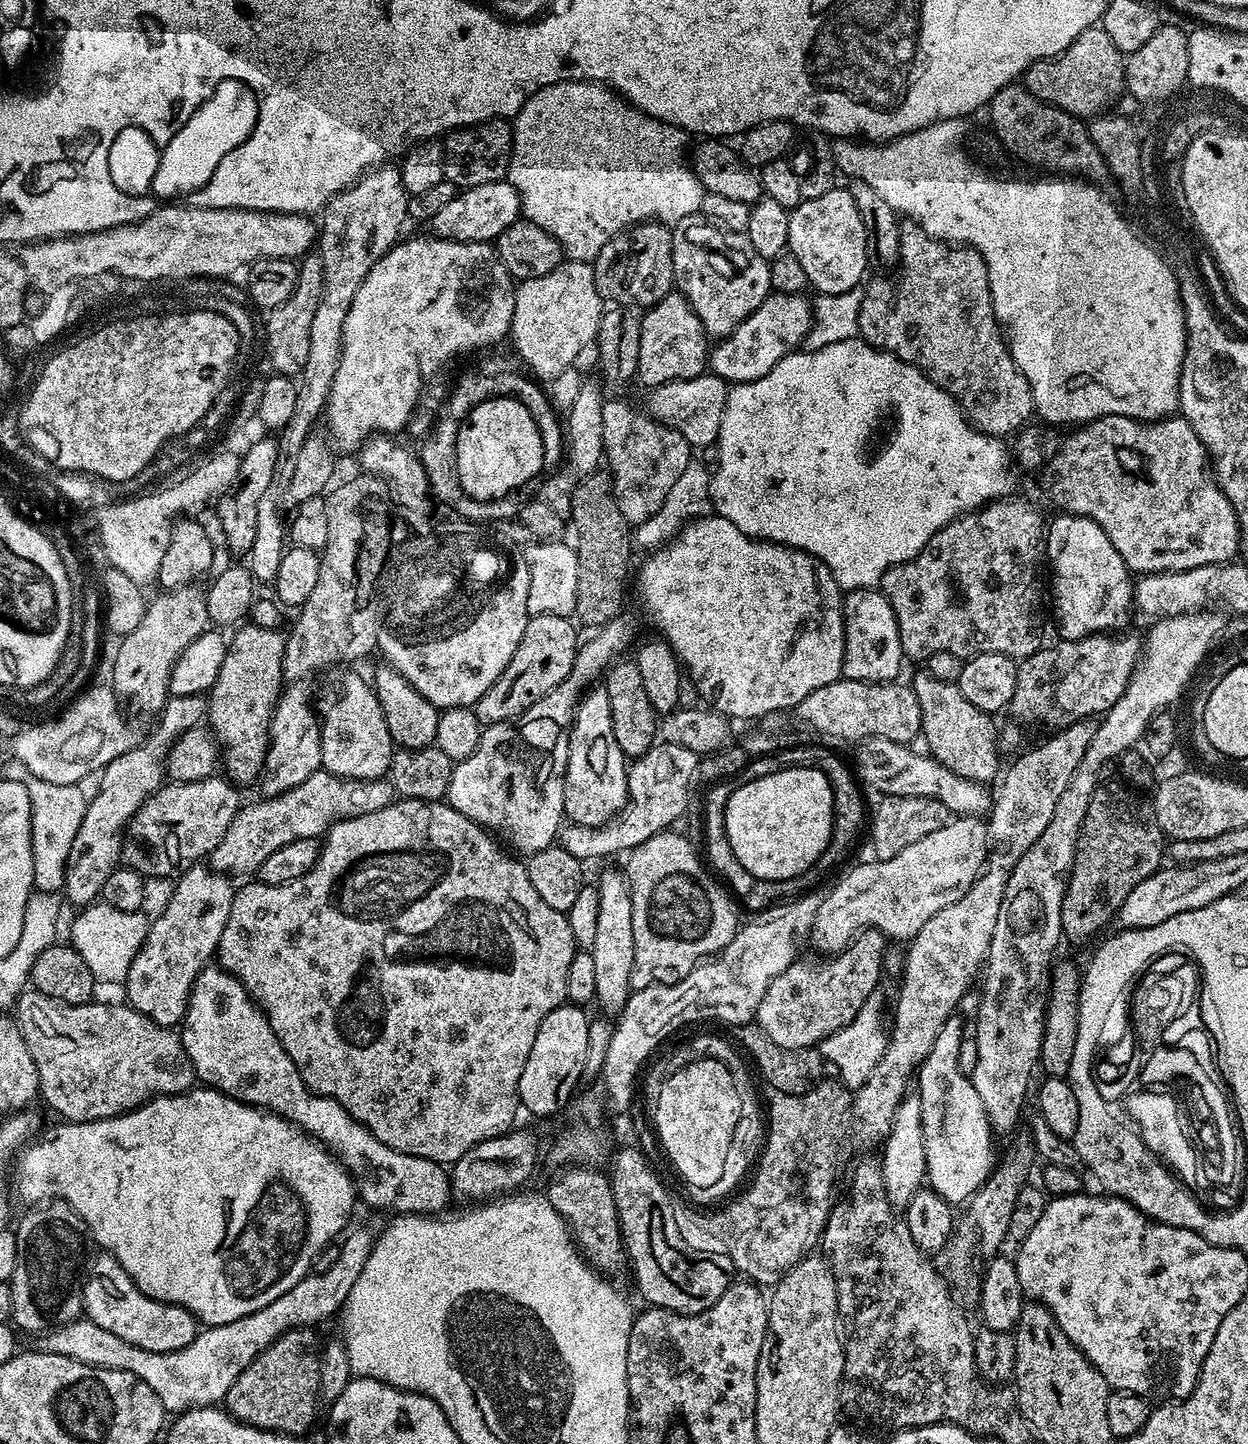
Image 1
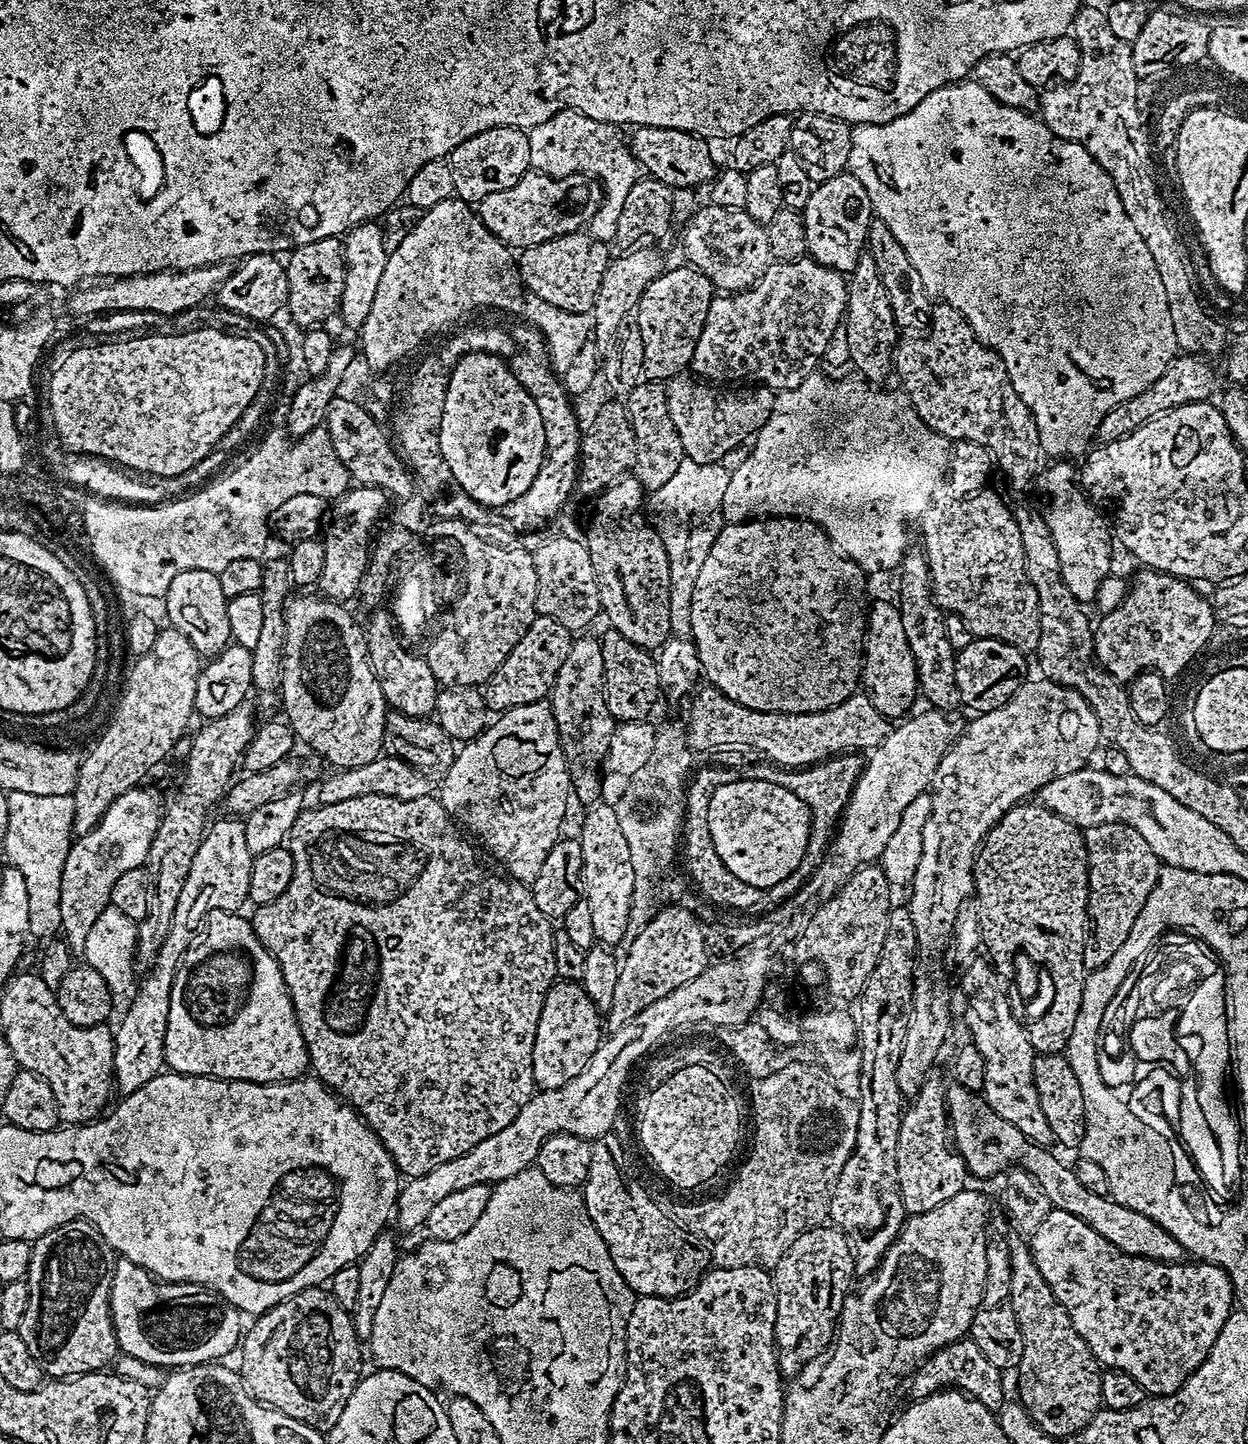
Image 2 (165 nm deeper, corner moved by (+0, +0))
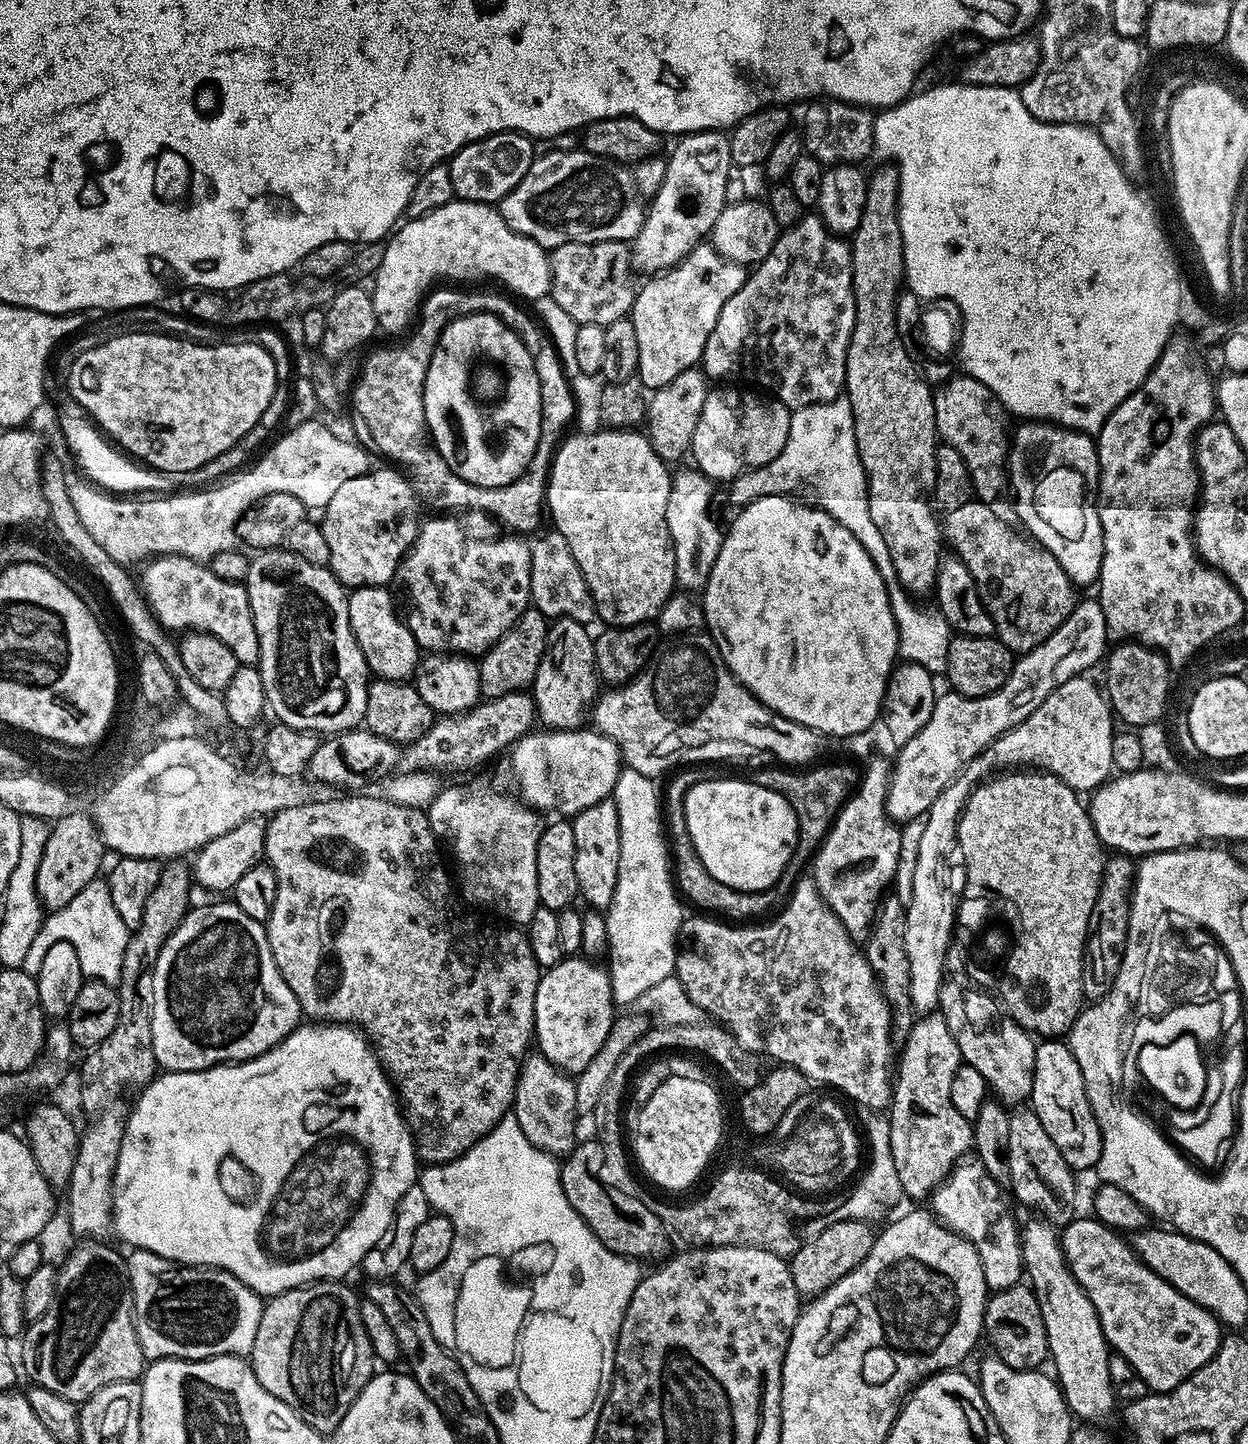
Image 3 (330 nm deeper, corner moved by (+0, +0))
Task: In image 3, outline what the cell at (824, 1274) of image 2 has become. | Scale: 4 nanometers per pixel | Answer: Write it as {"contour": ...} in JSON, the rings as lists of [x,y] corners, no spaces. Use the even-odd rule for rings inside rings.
{"contour":[[[863,1220],[838,1221],[836,1224],[826,1226],[816,1237],[805,1239],[790,1257],[794,1286],[800,1291],[801,1297],[811,1298],[824,1293],[827,1288],[834,1286],[834,1282],[838,1282],[850,1270],[857,1268],[866,1258],[866,1254],[870,1254],[872,1244],[876,1241],[877,1233],[874,1228],[872,1232],[872,1228],[873,1225],[871,1223]]]}

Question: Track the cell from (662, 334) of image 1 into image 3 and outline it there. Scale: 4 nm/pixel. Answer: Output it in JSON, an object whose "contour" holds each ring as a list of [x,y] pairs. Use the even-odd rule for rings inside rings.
{"contour":[[[701,242],[668,271],[645,279],[632,303],[630,319],[638,337],[636,371],[645,389],[655,390],[674,382],[687,368],[703,361],[706,338],[722,314],[722,306],[747,282],[749,269],[718,254],[711,243]]]}

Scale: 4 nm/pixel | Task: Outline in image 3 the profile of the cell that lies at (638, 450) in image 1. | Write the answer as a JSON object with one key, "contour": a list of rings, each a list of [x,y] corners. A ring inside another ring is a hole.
{"contour":[[[699,367],[687,368],[674,378],[674,382],[666,382],[666,386],[655,389],[647,397],[646,435],[658,458],[673,462],[689,455],[695,426],[709,389],[710,381]]]}

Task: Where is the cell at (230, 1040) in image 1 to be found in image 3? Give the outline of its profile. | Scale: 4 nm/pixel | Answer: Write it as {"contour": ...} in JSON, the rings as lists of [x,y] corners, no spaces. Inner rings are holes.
{"contour":[[[225,902],[225,904],[204,904],[201,908],[193,907],[184,922],[179,924],[166,938],[162,950],[156,959],[156,967],[152,970],[152,1054],[157,1065],[161,1069],[170,1072],[197,1072],[213,1068],[215,1064],[231,1064],[241,1060],[252,1060],[255,1056],[266,1054],[274,1046],[278,1046],[290,1033],[295,1032],[302,1023],[302,1013],[298,998],[294,998],[294,990],[286,986],[278,966],[274,962],[274,954],[270,950],[270,942],[265,925],[259,920],[250,918],[250,914],[242,914],[237,904]]]}

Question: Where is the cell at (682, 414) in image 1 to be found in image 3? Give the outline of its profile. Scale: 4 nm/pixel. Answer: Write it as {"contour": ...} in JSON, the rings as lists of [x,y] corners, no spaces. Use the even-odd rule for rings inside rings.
{"contour":[[[730,388],[709,389],[690,446],[697,470],[714,482],[728,482],[749,468],[769,464],[781,453],[789,434],[792,412],[784,403],[756,390],[744,393]]]}

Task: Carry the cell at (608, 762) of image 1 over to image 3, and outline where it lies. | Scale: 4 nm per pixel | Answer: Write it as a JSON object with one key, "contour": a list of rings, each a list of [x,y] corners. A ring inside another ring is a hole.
{"contour":[[[556,618],[551,621],[548,625],[548,645],[544,648],[544,653],[542,654],[542,662],[538,666],[538,674],[532,680],[530,685],[530,695],[533,700],[536,701],[536,715],[538,717],[539,723],[543,725],[545,729],[548,730],[576,730],[581,727],[580,724],[589,715],[590,709],[595,705],[598,699],[598,693],[602,688],[602,681],[596,670],[596,645],[594,643],[593,633],[588,633],[589,629],[583,624],[574,622],[570,618]]]}

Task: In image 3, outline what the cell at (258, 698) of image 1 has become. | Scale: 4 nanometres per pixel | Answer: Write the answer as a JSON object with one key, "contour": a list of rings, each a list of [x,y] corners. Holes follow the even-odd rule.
{"contour":[[[373,467],[358,478],[342,482],[334,498],[330,498],[328,505],[322,509],[324,520],[321,519],[319,525],[330,546],[327,567],[332,569],[345,589],[391,585],[391,580],[395,576],[397,579],[401,571],[408,549],[415,544],[420,533],[421,501],[411,479],[403,471],[392,468]]]}

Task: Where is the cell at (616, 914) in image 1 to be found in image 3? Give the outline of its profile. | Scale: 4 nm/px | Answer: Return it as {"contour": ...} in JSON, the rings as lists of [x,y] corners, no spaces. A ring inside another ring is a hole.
{"contour":[[[612,799],[603,800],[577,812],[571,821],[574,830],[574,870],[578,874],[580,896],[588,904],[607,910],[618,882],[618,810]]]}

